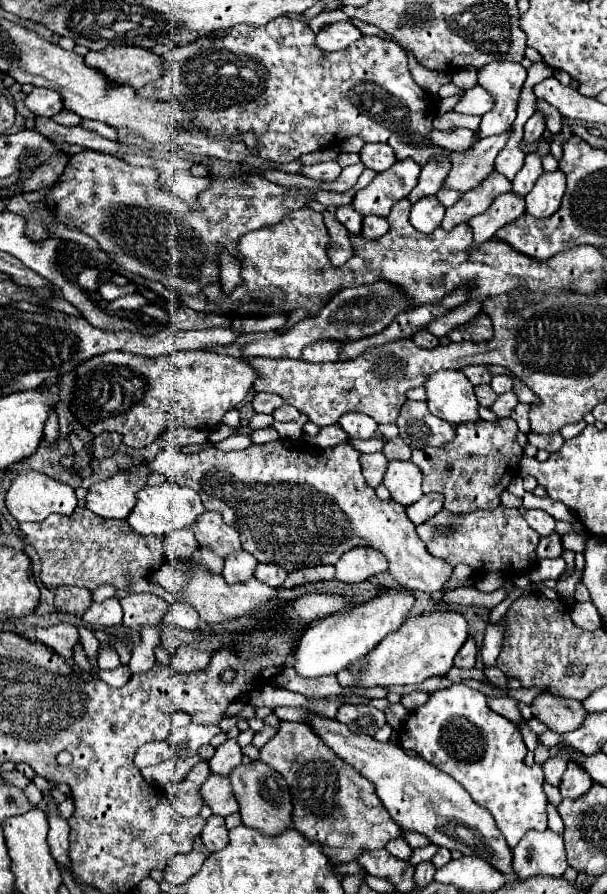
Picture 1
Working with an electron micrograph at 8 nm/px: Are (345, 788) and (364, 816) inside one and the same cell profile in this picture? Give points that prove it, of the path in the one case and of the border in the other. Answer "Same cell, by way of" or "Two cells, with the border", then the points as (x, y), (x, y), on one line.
Same cell, by way of (352, 802)

